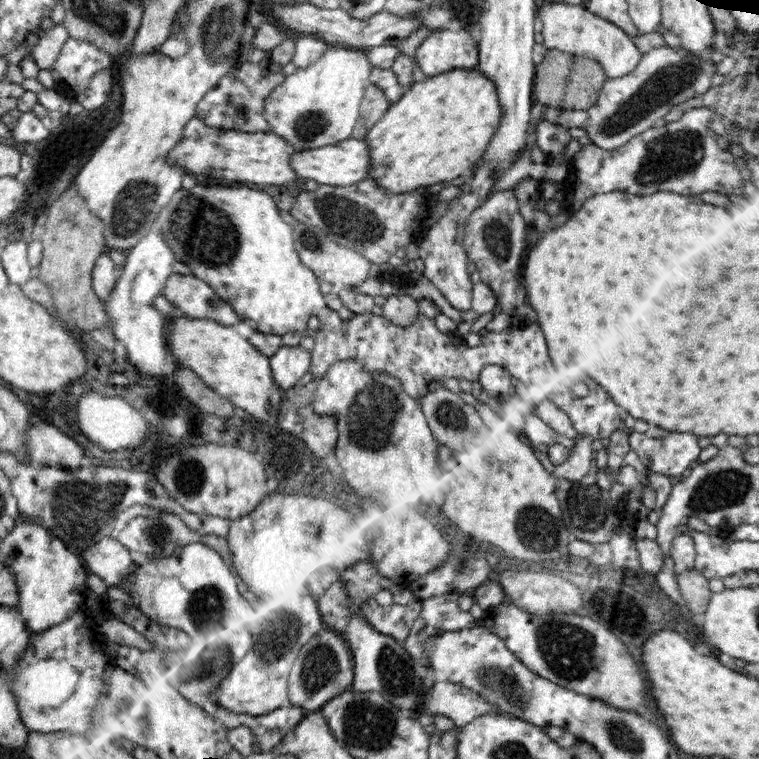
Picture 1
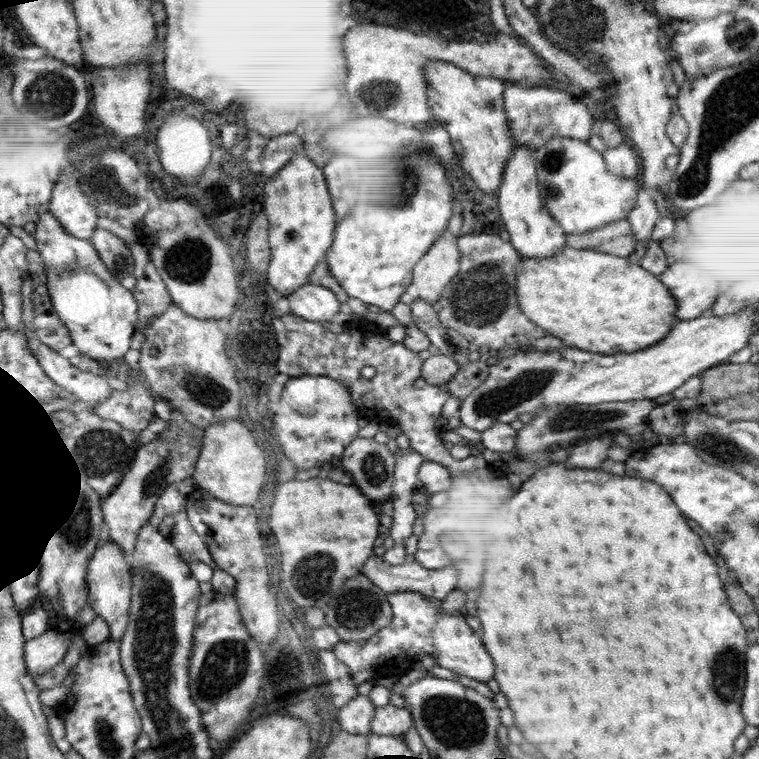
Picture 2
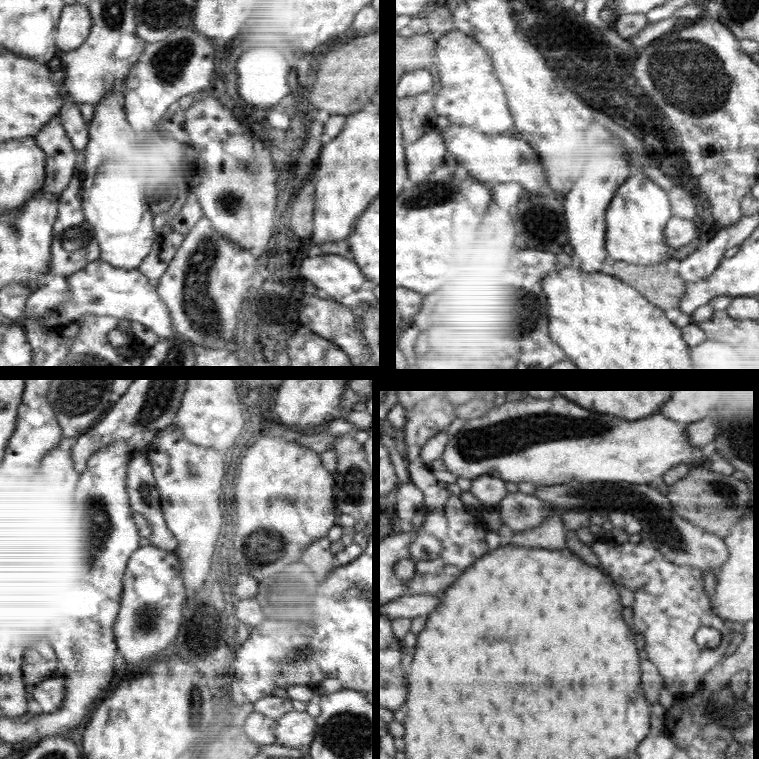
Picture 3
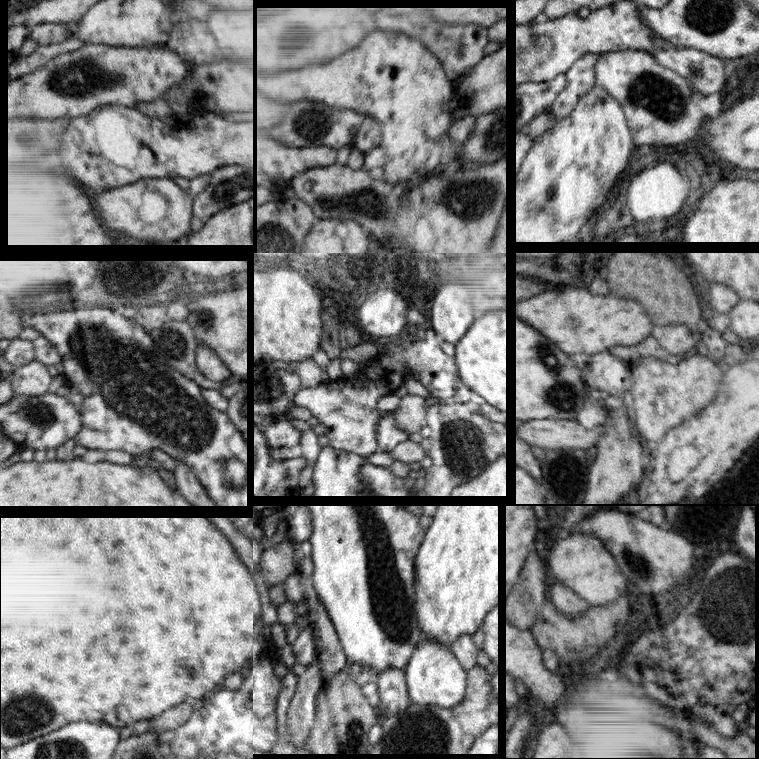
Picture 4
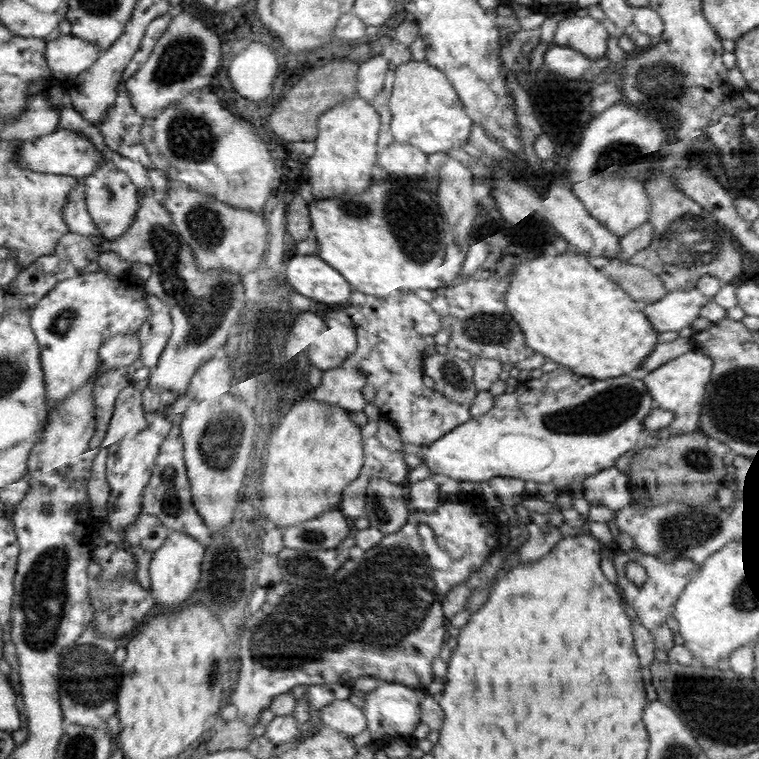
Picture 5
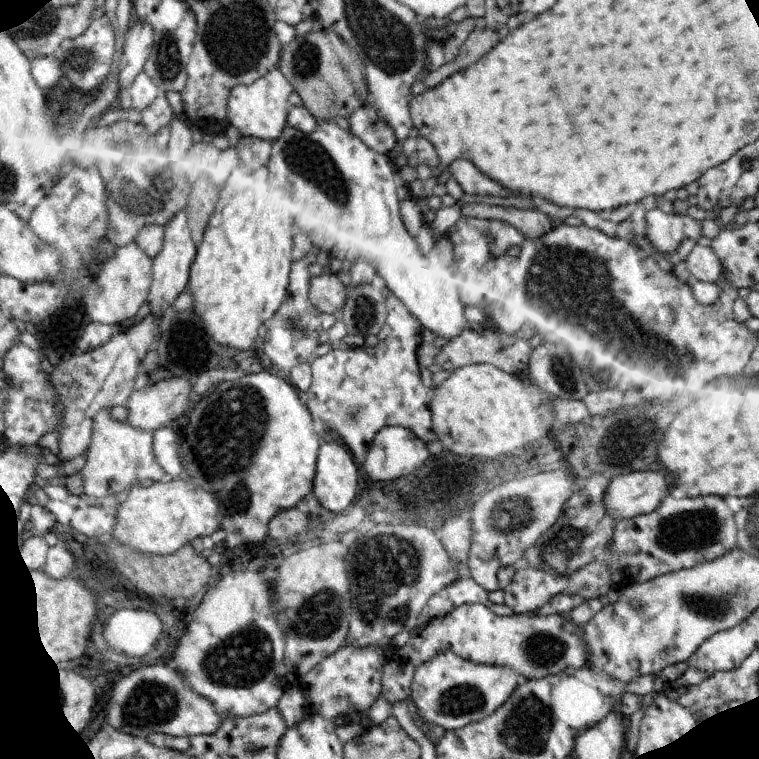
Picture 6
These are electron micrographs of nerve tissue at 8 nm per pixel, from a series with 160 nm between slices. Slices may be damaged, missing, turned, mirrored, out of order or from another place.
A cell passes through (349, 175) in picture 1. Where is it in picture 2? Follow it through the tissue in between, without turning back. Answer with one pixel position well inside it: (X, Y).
(534, 233)

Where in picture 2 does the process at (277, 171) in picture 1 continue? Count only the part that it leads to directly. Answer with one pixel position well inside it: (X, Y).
(472, 111)

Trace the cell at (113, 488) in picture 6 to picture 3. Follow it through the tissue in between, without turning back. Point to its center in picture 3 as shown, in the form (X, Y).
(471, 94)

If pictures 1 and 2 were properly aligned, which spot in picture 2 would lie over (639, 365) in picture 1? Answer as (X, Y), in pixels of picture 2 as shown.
(521, 597)

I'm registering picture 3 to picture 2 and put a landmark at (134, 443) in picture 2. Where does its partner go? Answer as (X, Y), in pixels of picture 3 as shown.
(114, 389)

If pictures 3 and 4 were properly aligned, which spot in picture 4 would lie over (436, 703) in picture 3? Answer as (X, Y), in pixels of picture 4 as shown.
(84, 485)

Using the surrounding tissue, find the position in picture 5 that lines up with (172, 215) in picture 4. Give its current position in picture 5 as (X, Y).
(182, 563)

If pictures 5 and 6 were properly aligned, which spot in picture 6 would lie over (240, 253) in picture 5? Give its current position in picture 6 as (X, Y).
(346, 559)

